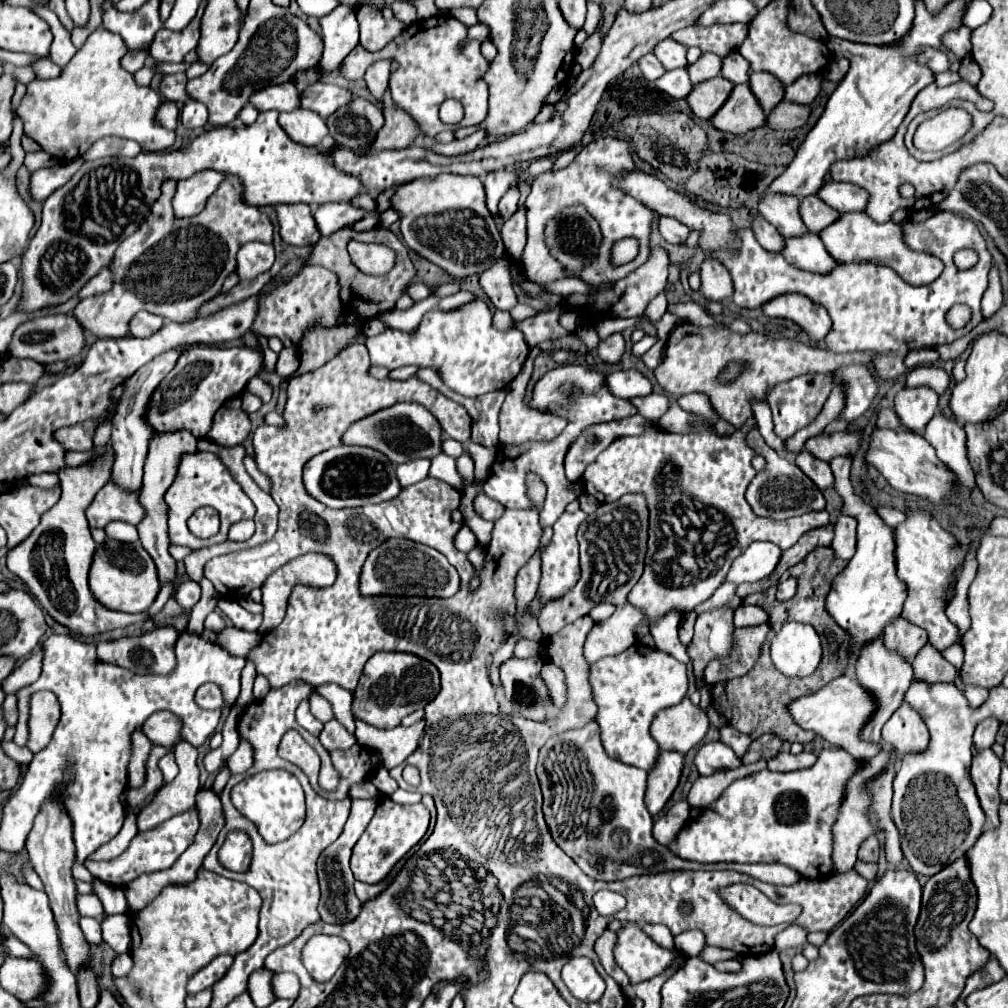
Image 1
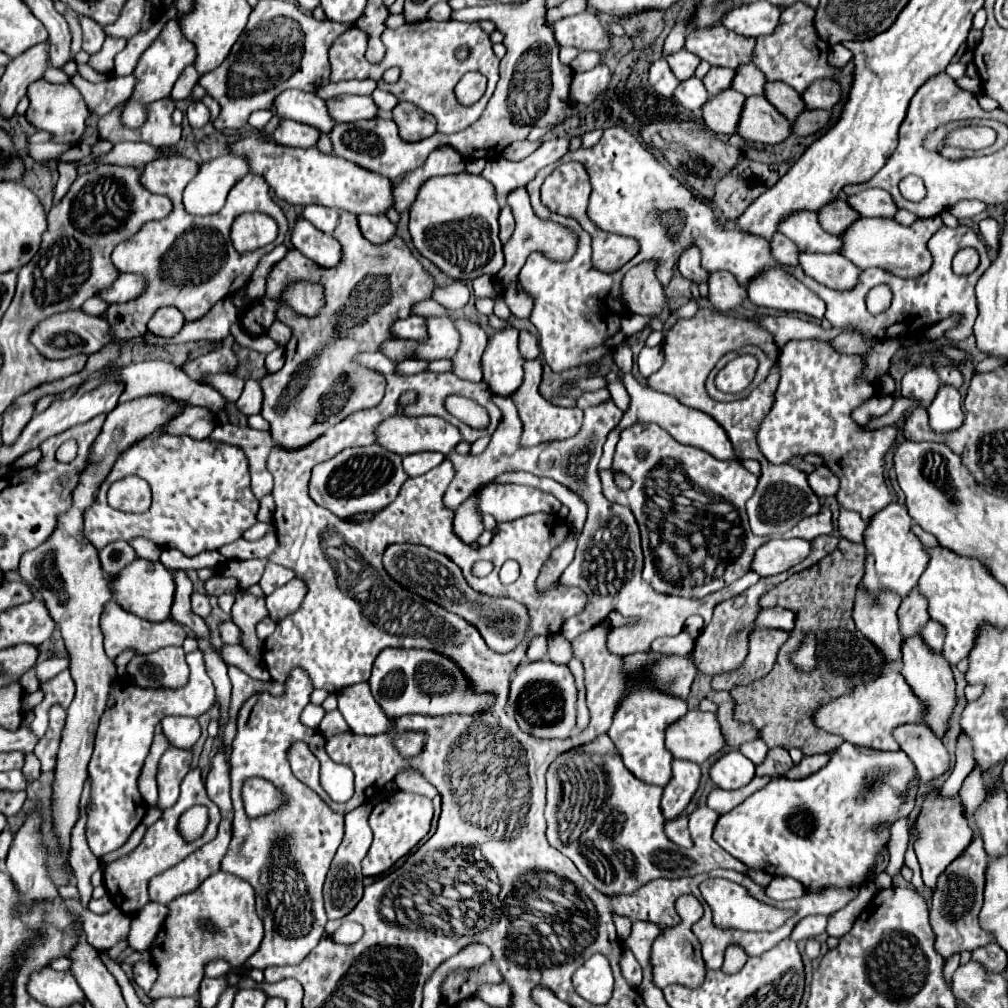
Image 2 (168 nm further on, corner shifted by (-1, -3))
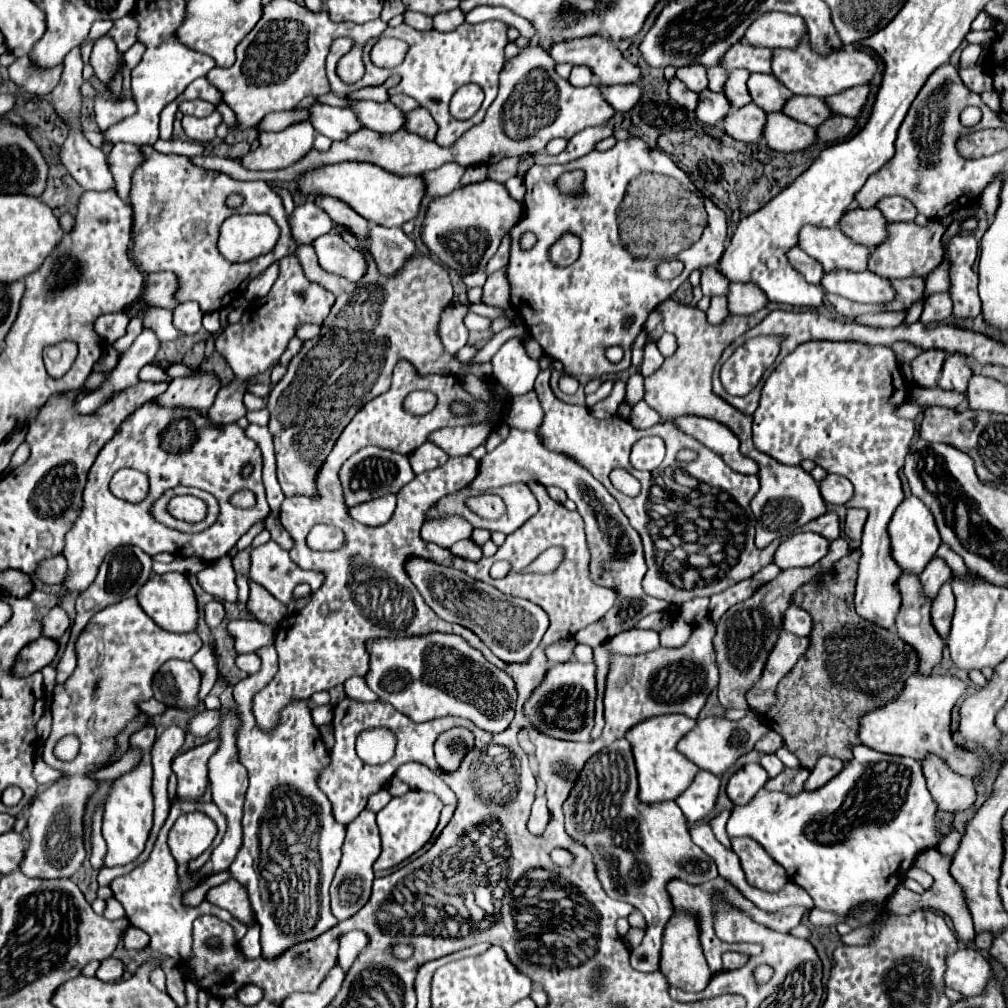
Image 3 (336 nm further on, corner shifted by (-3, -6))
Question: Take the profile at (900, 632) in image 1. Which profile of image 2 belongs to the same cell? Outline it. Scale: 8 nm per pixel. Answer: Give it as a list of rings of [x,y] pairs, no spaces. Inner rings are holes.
[[[915,588],[915,592],[909,592],[909,596],[903,598],[897,614],[899,614],[899,622],[901,622],[901,634],[913,636],[913,634],[921,632],[921,628],[929,620],[927,600],[923,596],[919,596],[919,592]]]

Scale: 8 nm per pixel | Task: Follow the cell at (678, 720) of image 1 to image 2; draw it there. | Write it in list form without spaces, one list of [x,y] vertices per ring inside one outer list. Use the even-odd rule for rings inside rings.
[[[689,710],[681,720],[667,728],[665,746],[673,758],[703,764],[725,746],[725,738],[713,712]]]

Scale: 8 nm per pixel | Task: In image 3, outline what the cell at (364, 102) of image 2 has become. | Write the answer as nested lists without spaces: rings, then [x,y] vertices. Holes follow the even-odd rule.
[[[355,101],[351,105],[359,123],[377,133],[391,133],[403,127],[403,111],[393,103],[375,103],[375,101]]]

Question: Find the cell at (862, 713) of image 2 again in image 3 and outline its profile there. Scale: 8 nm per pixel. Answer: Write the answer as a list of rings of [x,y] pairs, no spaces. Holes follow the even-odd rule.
[[[911,675],[905,681],[903,691],[893,701],[859,717],[859,739],[863,745],[875,751],[913,757],[917,761],[921,761],[927,753],[935,753],[943,757],[955,771],[973,779],[975,775],[979,775],[979,771],[983,771],[983,763],[979,763],[979,755],[971,755],[955,747],[949,729],[951,709],[957,703],[957,699],[965,693],[965,689],[967,685],[957,677]]]

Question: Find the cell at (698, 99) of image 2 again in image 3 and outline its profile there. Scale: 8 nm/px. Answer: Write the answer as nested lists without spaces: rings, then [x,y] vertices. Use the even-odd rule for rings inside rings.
[[[709,89],[699,93],[699,103],[695,109],[695,115],[699,121],[717,125],[729,111],[731,111],[731,105],[727,103],[727,97],[723,93],[715,93]]]

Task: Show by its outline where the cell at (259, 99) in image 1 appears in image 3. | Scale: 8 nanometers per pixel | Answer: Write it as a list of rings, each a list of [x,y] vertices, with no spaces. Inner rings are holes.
[[[315,103],[309,109],[309,121],[317,133],[329,137],[331,141],[343,141],[353,131],[361,129],[355,113],[349,107],[331,107]]]

